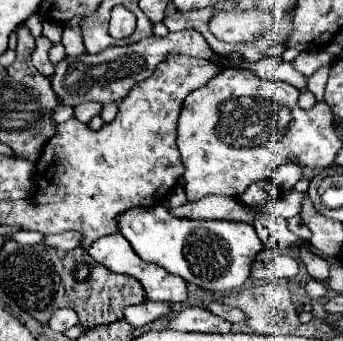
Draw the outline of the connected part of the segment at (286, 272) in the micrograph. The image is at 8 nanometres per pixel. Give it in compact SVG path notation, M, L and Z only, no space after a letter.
M264 249L258 253L254 267L252 267L252 279L258 281L278 281L282 277L298 277L298 261L292 255L280 253L278 249Z

